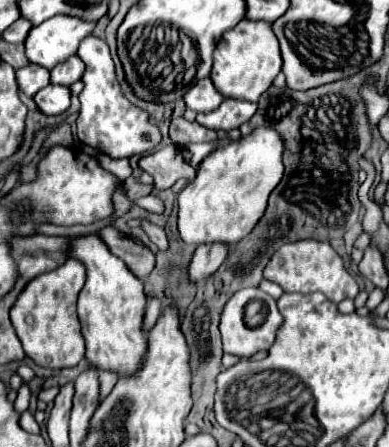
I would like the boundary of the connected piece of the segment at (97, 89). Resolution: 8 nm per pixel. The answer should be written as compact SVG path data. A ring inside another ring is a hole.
M88 35L80 43L76 55L86 65L86 71L82 77L84 89L78 95L78 99L82 103L80 115L76 119L78 139L90 147L102 149L110 157L148 155L160 143L160 131L158 131L158 127L148 123L146 111L134 107L132 103L128 103L128 99L122 97L116 75L114 75L114 61L110 57L108 45L102 39Z

